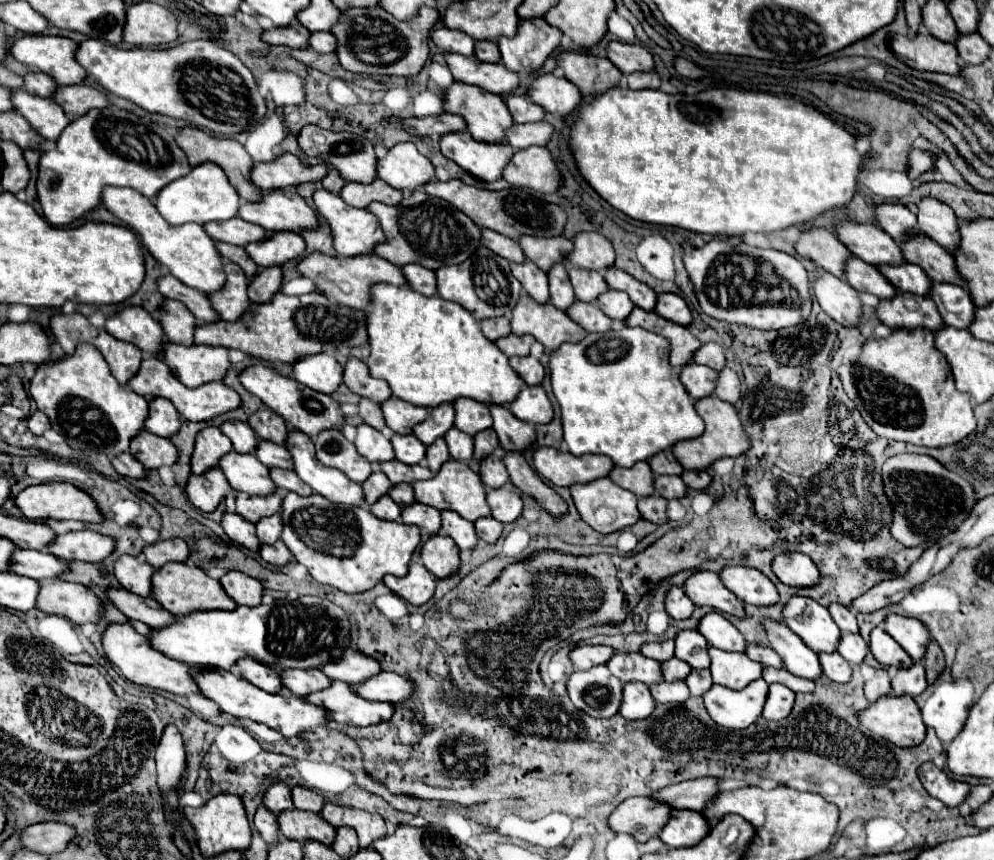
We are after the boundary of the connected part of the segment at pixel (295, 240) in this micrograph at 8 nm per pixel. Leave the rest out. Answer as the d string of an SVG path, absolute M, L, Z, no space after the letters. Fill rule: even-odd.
M295 233L271 235L271 239L263 239L263 243L249 243L247 253L261 267L281 267L291 259L299 259L305 251L305 239Z

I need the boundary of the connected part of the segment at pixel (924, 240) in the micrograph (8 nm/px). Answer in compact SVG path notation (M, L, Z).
M917 233L905 239L901 245L903 259L919 265L933 281L949 281L957 285L965 285L965 281L955 271L955 259L949 251L945 251L939 243L929 239L923 233Z

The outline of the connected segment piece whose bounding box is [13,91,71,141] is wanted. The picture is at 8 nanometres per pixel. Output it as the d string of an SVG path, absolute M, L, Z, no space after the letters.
M13 91L13 105L47 141L59 139L63 129L71 123L63 107L57 105L53 99L37 97L27 91Z

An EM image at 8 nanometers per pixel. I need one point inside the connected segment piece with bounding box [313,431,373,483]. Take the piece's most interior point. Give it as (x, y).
(333, 450)

